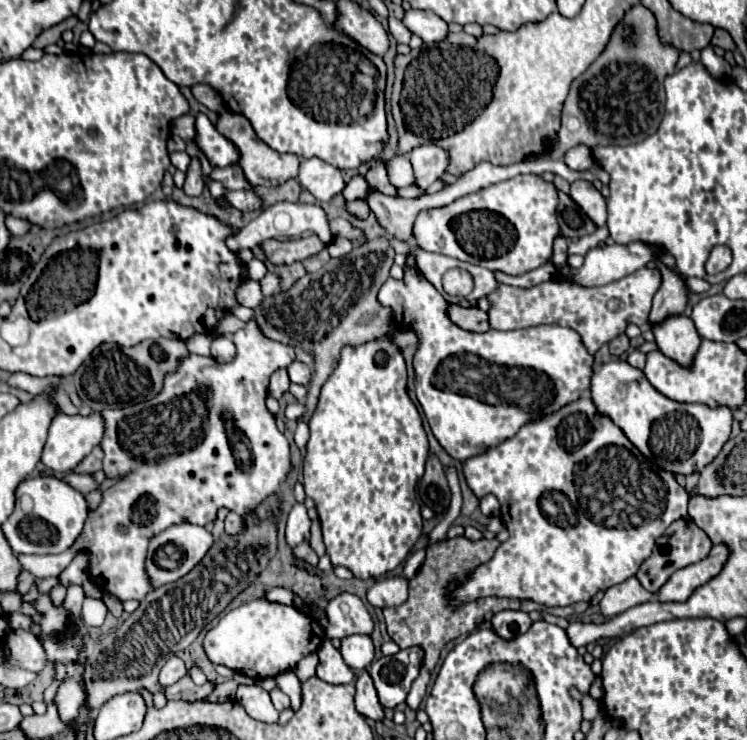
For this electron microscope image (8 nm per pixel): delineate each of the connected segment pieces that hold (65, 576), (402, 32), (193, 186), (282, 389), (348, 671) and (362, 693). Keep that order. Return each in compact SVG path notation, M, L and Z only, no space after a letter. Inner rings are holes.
M84 554L76 556L70 566L66 570L62 570L62 574L58 576L62 586L70 586L70 584L82 584L82 580L88 578L88 558Z
M388 18L390 22L390 28L388 28L388 32L398 40L398 42L402 42L402 44L408 44L410 42L410 38L412 38L412 32L404 26L404 22L402 20L398 20L398 18Z
M192 160L188 172L186 172L186 182L184 182L184 192L188 196L202 196L204 192L204 182L202 182L202 170L200 162Z
M276 370L274 376L270 378L270 388L268 388L268 390L270 390L270 394L272 394L276 400L280 400L282 394L288 392L288 386L290 386L290 380L288 380L286 370Z
M326 638L318 650L316 676L328 684L350 684L354 680L352 668L342 660L342 654Z
M362 672L356 680L356 710L372 720L384 720L384 710L378 702L378 696L368 672Z

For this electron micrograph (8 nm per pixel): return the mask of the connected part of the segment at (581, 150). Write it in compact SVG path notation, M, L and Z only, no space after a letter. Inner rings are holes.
M576 146L564 154L564 162L568 164L570 170L586 172L592 164L592 152L588 146Z

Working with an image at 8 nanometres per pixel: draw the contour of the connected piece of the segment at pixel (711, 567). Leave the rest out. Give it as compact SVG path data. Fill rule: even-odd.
M712 546L708 558L690 564L686 568L676 570L668 582L660 588L660 592L656 594L660 602L684 602L690 598L690 594L702 586L704 582L708 582L710 578L714 578L724 562L728 558L728 548L726 546Z

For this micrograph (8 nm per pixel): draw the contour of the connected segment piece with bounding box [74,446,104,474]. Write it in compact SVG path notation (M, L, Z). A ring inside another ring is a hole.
M96 446L76 468L74 472L76 474L94 474L98 470L102 470L102 458L104 458L104 452L100 446Z

